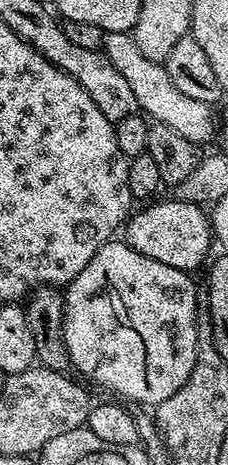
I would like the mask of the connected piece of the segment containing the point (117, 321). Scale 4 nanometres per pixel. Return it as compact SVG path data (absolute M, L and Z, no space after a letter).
M125 242L105 244L92 262L64 288L66 308L62 312L62 341L69 367L74 367L79 377L87 376L92 383L127 396L122 397L127 401L139 400L142 404L157 406L164 398L176 394L176 390L184 386L188 374L192 374L200 343L200 292L194 289L190 279L191 273L144 258Z

